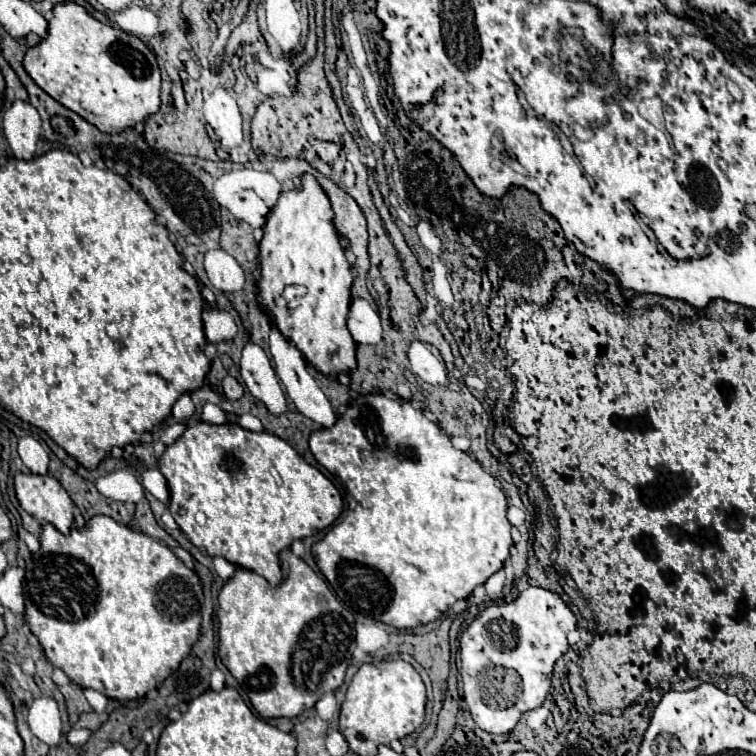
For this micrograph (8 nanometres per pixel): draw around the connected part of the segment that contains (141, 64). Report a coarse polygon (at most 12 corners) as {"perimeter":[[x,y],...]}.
{"perimeter":[[60,3],[24,57],[38,87],[108,135],[160,109],[138,37]]}

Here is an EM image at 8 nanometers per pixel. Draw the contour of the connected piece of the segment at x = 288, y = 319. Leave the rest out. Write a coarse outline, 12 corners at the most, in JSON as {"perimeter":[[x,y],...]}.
{"perimeter":[[312,175],[280,193],[258,305],[326,377],[356,369],[352,267]]}

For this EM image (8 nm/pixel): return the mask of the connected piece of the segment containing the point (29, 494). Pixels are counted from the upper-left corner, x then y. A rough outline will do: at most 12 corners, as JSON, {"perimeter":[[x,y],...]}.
{"perimeter":[[18,473],[16,497],[40,523],[68,535],[74,503],[50,475]]}

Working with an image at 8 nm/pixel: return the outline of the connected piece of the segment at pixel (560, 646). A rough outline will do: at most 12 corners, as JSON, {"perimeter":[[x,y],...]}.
{"perimeter":[[530,585],[462,633],[476,725],[542,705],[576,617]]}

